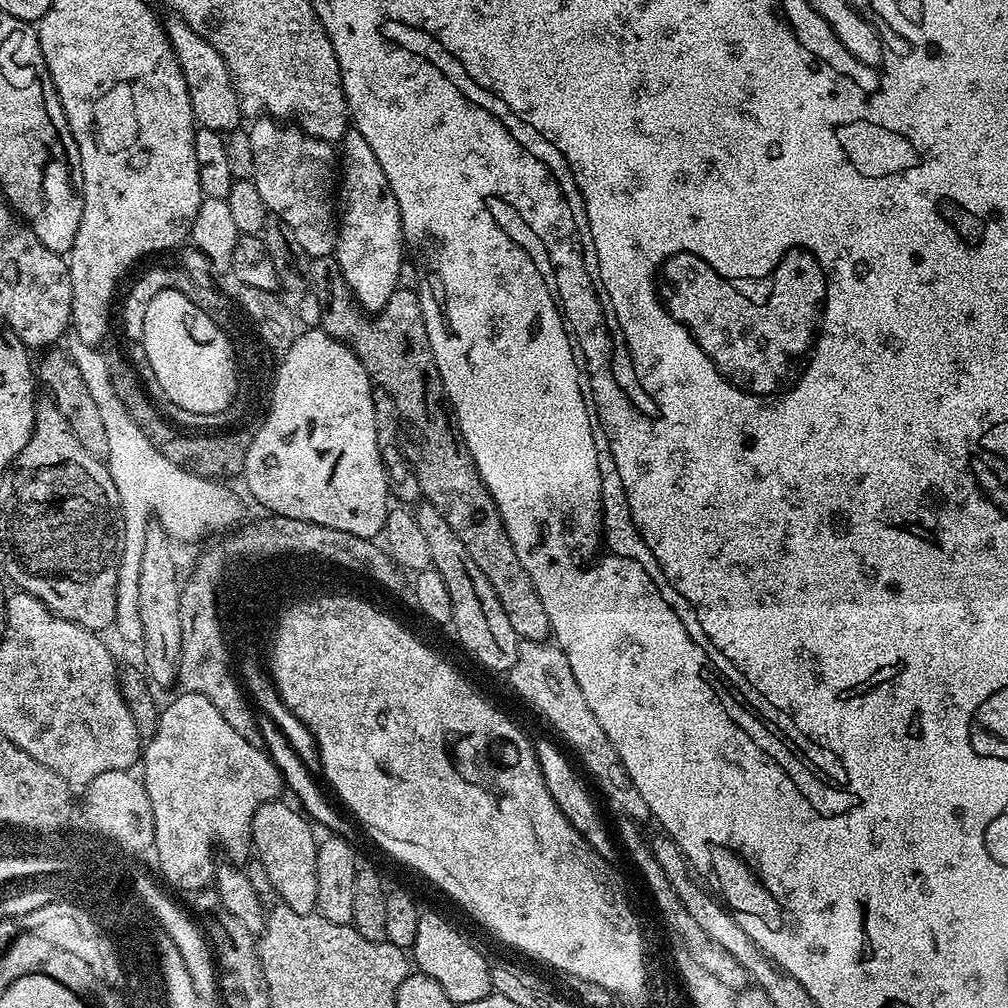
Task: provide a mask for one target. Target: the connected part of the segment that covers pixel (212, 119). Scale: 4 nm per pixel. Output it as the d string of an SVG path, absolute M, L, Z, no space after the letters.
M172 18L172 21L167 21L166 31L178 58L178 66L186 78L193 121L201 128L209 128L221 134L237 131L242 121L240 96L236 93L232 75L222 54L218 54L218 50L214 50L214 46L210 46L210 42L206 42L206 38L198 35L184 20Z

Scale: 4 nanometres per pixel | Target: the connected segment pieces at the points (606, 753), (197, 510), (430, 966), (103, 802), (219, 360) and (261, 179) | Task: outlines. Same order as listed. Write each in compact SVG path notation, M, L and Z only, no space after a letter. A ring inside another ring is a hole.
M521 640L518 646L518 658L514 666L506 674L506 680L512 683L512 688L541 716L544 720L549 720L554 727L560 731L560 736L576 751L575 759L584 763L583 771L596 779L596 784L625 812L627 819L632 822L641 822L648 820L650 813L646 806L646 801L642 799L642 794L638 794L638 786L626 774L626 766L618 758L618 750L606 738L606 730L602 730L602 725L598 718L594 718L594 710L590 710L590 702L586 702L586 697L582 694L582 689L578 687L578 678L574 678L574 670L570 670L570 662L566 662L566 654L552 642L541 642L538 640Z
M74 334L63 337L62 348L78 366L78 372L82 374L82 380L86 382L98 406L106 430L106 438L110 438L110 454L106 463L114 478L114 486L118 486L126 521L124 547L116 583L114 632L117 632L122 639L139 645L144 635L142 634L142 614L138 610L138 570L142 562L144 533L150 527L148 519L152 516L152 508L156 508L157 514L160 515L159 523L166 526L167 531L175 537L179 534L180 528L188 528L188 524L192 524L192 532L208 534L209 529L219 528L232 520L240 524L245 519L245 501L234 498L233 495L229 495L229 492L213 484L200 484L200 480L188 480L188 476L180 480L180 472L174 466L174 462L170 462L163 451L153 444L150 438L146 438L146 434L142 434L141 429L125 422L124 409L121 409L120 400L116 398L114 385L108 382L107 368L104 368L107 355L99 347L93 346L90 342L82 342L82 338ZM184 492L188 492L188 500L184 500Z
M421 911L418 918L418 934L410 950L415 967L425 972L450 998L453 1006L463 1006L466 1002L478 1002L478 998L493 995L490 978L490 960L487 960L454 925L443 920L436 912Z
M127 767L106 770L88 784L83 785L84 820L96 832L113 840L128 852L144 852L154 845L154 810L146 794L146 786L139 775L127 772Z
M171 288L152 299L150 306L146 306L142 343L166 398L170 398L174 406L182 406L182 410L214 415L228 410L237 399L237 351L228 334L188 295L187 291Z
M263 115L251 121L252 128L247 129L248 137L250 138L250 146L254 149L254 174L252 181L258 186L258 191L262 194L262 202L266 202L269 213L277 216L285 229L290 233L291 239L294 241L295 247L300 248L308 255L308 258L318 256L330 256L336 250L336 237L338 235L338 152L335 147L327 140L320 140L316 136L311 136L310 133L302 131L295 126L289 126L287 123L281 122L279 119L271 116Z

